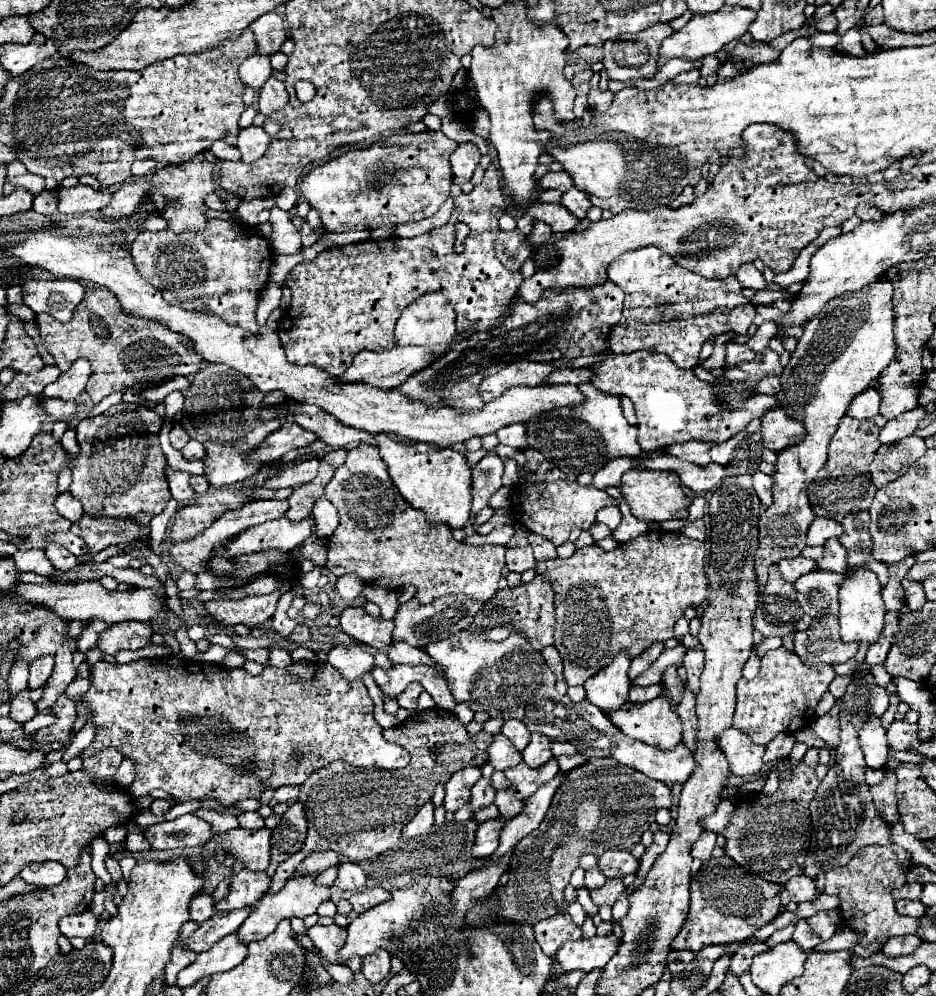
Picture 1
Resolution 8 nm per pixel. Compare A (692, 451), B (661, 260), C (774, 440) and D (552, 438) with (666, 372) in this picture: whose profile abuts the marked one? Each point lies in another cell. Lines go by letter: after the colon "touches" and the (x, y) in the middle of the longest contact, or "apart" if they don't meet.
A: touches (686, 441)
B: touches (653, 352)
C: touches (767, 411)
D: touches (603, 391)

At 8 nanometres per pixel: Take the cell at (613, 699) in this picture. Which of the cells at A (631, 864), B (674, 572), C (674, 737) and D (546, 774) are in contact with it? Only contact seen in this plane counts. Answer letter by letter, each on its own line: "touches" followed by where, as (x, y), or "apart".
A: apart
B: touches (608, 664)
C: touches (616, 709)
D: apart

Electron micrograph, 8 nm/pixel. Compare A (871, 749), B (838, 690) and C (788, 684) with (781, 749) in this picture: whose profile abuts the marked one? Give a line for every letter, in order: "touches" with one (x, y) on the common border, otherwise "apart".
A: apart
B: apart
C: touches (777, 734)

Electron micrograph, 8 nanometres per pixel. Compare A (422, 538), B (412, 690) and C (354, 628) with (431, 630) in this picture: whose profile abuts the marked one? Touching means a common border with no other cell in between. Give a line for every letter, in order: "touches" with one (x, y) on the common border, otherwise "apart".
A: touches (449, 593)
B: apart
C: touches (393, 630)

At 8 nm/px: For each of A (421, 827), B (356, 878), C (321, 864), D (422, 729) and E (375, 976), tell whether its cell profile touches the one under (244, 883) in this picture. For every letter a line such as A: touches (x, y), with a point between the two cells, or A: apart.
A: apart
B: apart
C: apart
D: touches (270, 884)
E: apart

